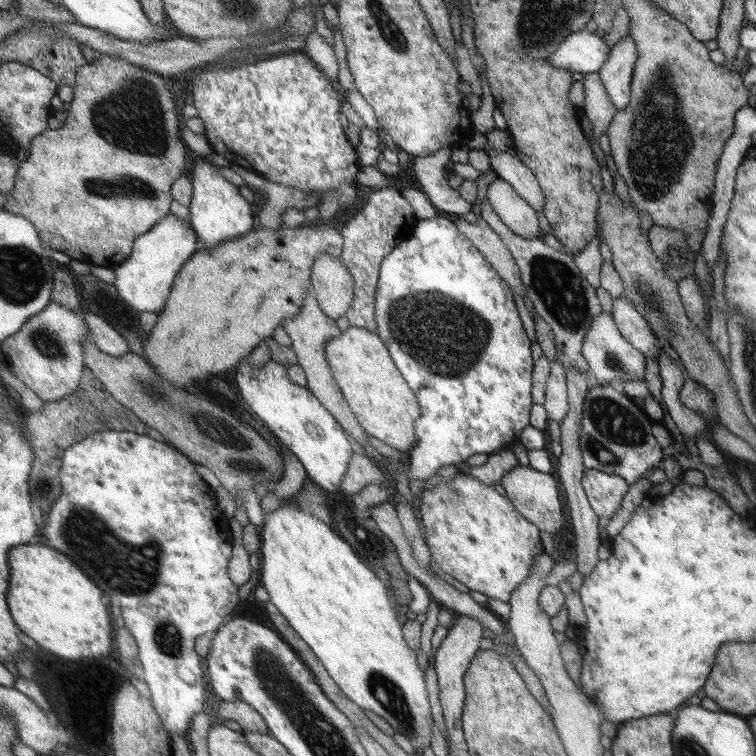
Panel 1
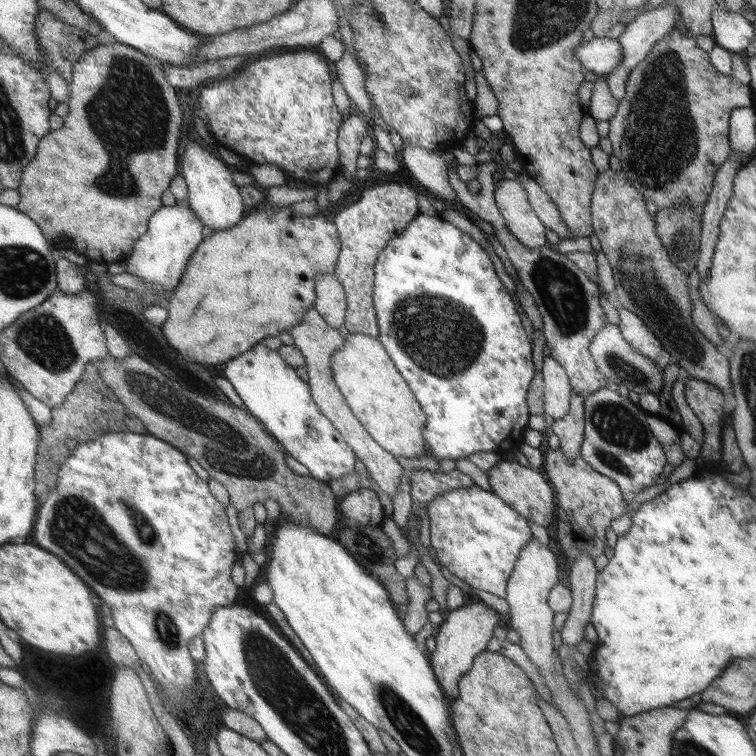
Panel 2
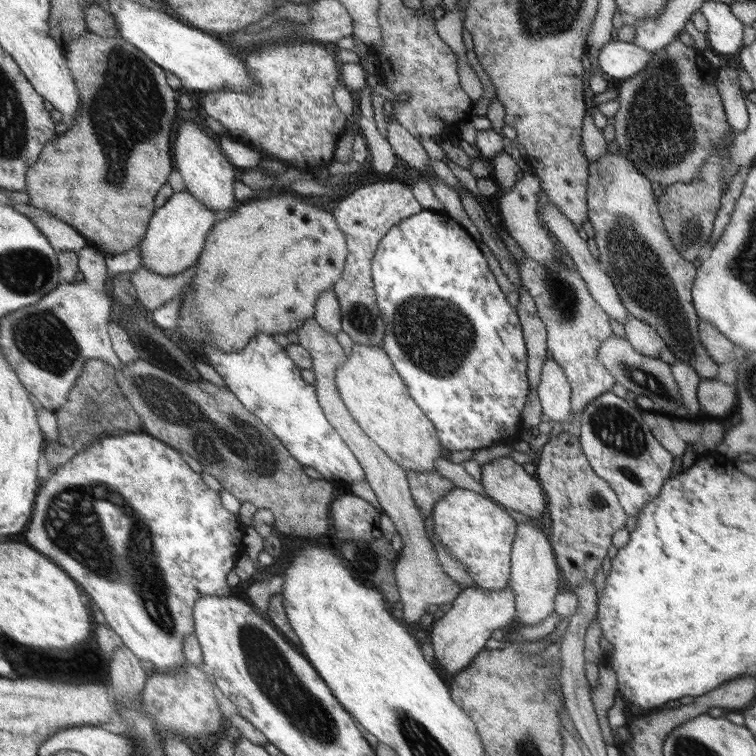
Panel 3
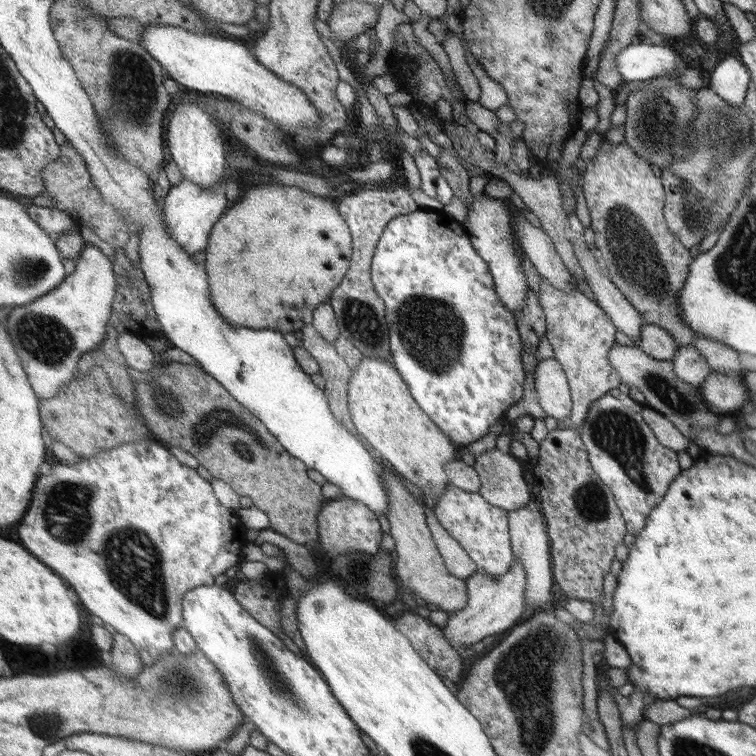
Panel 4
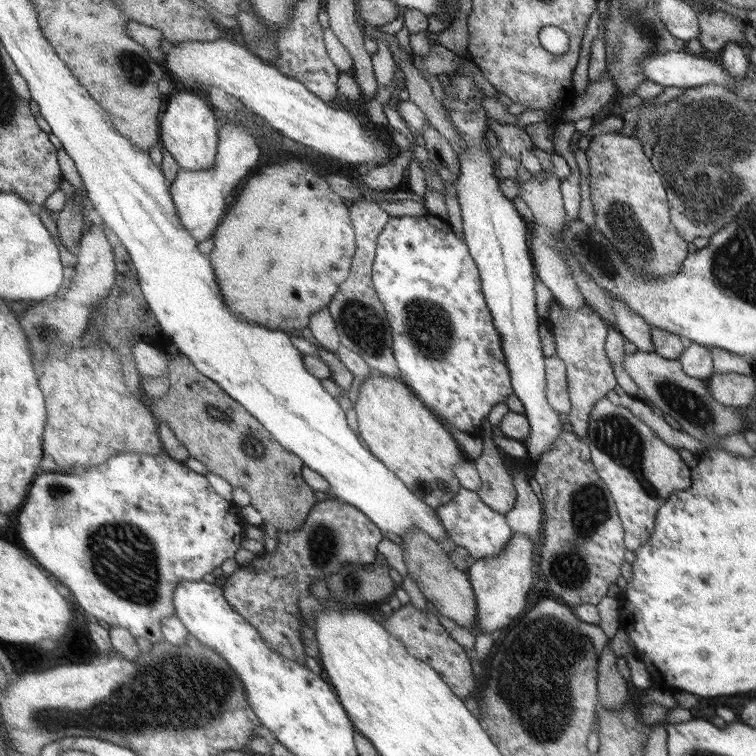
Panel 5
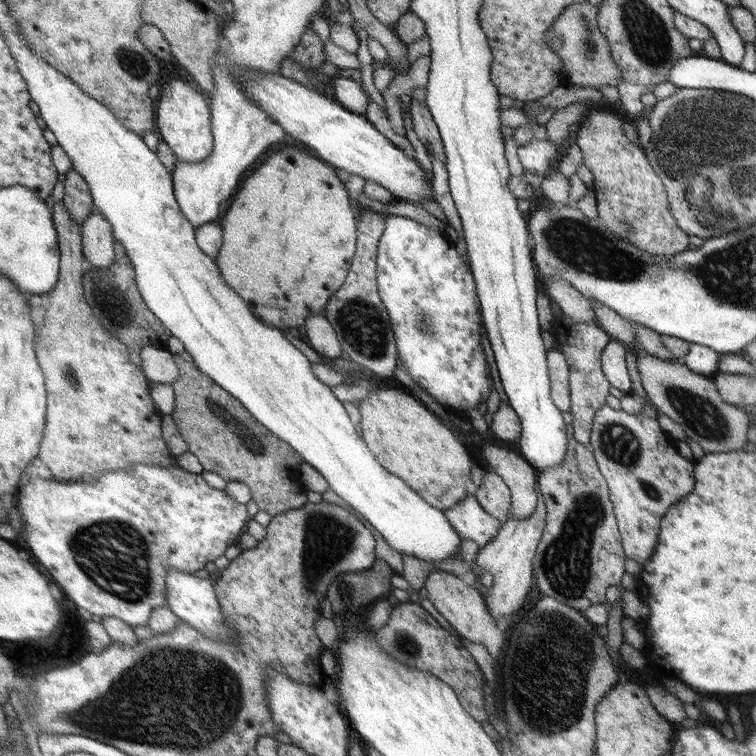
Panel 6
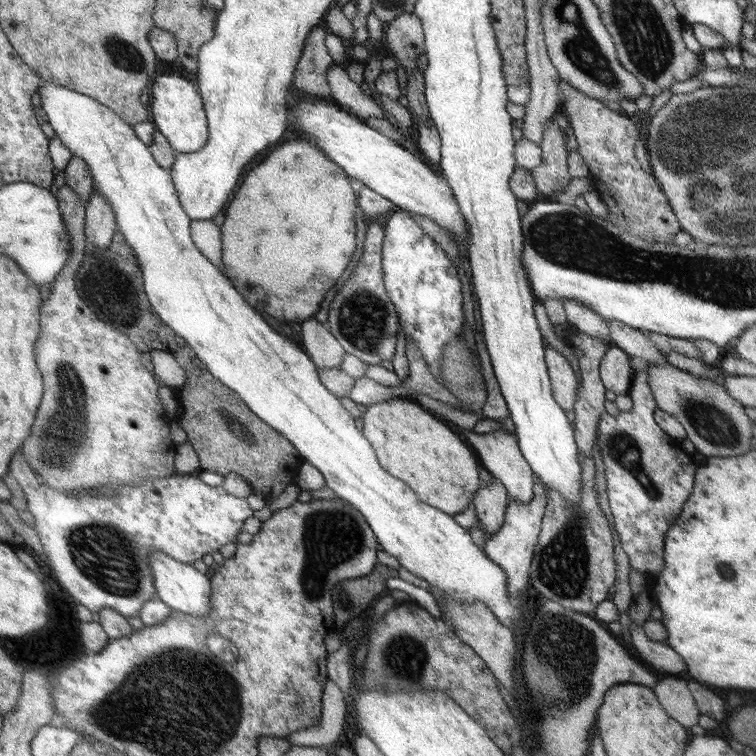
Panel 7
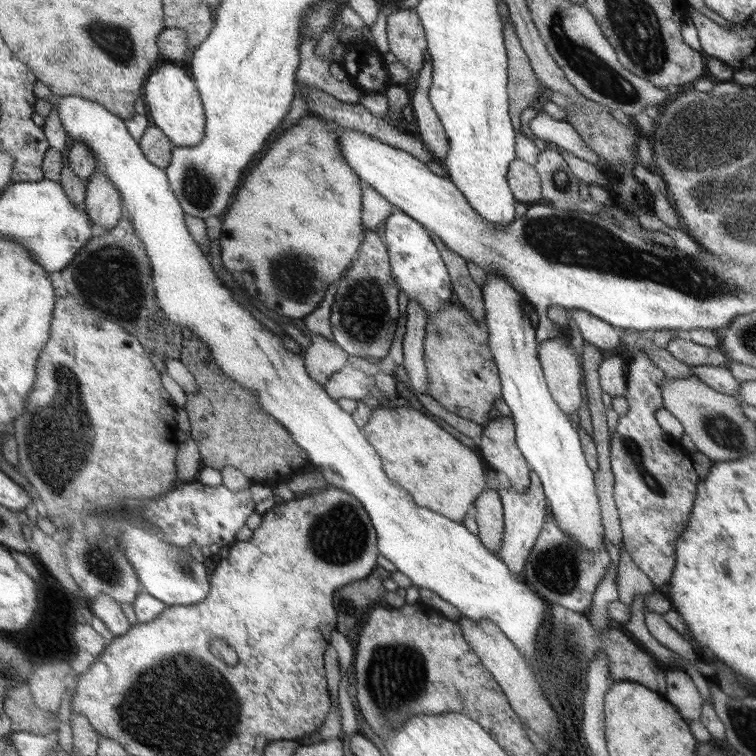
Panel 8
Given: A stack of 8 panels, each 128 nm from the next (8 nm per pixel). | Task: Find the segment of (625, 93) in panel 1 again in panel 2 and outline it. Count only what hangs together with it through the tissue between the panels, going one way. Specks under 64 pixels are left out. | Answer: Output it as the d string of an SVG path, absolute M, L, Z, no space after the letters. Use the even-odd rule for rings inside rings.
M665 3L664 6L635 15L632 20L626 24L623 33L621 33L617 39L618 44L621 45L623 49L622 59L613 71L603 76L609 92L614 99L619 100L625 94L624 84L626 83L628 72L642 62L650 53L653 46L655 46L655 43L659 43L666 34L669 34L674 29L673 26L675 26L677 20L680 20L678 8L674 7L673 3Z

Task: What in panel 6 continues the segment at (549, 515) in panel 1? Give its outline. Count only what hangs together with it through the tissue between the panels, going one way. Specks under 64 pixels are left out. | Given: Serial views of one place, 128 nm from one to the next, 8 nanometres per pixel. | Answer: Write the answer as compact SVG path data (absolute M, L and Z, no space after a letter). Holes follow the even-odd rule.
M490 469L482 476L482 483L472 493L478 503L491 517L499 522L508 520L510 490L503 484L501 477Z

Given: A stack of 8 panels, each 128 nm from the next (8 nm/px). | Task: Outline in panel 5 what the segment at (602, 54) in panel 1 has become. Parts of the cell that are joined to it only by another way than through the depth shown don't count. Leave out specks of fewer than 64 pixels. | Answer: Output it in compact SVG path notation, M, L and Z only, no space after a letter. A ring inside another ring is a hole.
M661 52L640 60L638 64L649 81L671 88L693 88L718 84L726 89L730 76L719 62L681 52Z

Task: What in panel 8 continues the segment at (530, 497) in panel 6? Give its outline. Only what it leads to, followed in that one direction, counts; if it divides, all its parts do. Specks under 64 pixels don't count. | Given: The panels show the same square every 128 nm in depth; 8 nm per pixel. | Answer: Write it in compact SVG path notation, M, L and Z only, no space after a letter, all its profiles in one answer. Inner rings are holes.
M497 416L493 418L481 430L481 439L476 441L476 448L479 450L483 460L487 461L490 472L503 472L510 482L510 486L516 491L525 491L530 486L530 467L526 457L517 450L516 440L513 440L513 423L511 417Z

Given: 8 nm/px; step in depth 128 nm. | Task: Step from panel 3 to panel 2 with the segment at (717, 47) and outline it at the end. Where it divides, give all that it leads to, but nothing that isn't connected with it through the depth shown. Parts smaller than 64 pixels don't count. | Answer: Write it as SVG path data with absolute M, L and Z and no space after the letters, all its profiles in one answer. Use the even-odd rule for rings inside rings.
M713 6L711 14L714 44L737 54L745 50L746 45L754 38L753 27L743 18L741 13L730 13L724 8Z

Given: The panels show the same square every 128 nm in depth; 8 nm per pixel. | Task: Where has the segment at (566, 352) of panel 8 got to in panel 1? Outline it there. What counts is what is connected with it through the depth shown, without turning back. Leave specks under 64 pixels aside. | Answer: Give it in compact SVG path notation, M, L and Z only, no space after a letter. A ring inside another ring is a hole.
M557 361L549 363L549 376L544 385L543 408L546 418L559 422L565 418L569 410L569 400L566 392L566 369Z

